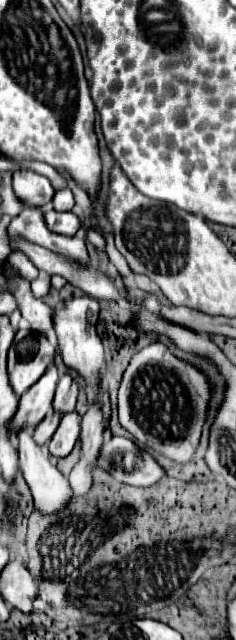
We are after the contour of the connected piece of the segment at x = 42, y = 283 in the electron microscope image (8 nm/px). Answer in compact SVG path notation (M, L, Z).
M39 274L39 278L31 282L31 292L33 292L37 298L43 298L43 296L49 292L49 280L51 280L49 274Z

